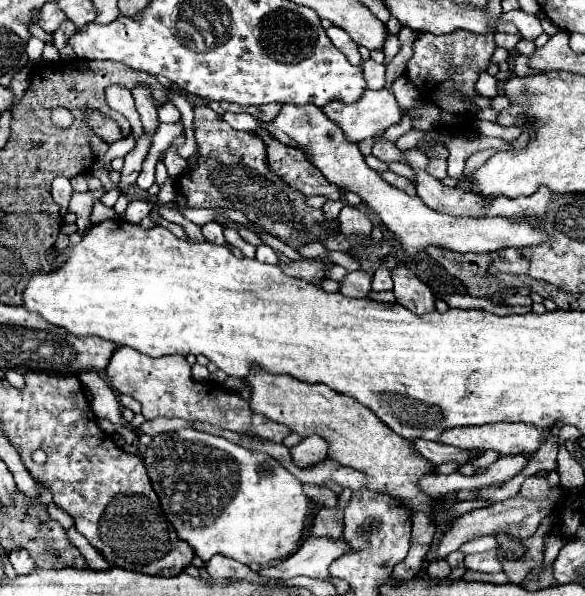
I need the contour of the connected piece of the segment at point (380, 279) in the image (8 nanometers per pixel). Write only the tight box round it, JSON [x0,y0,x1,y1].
[371,258,393,291]

